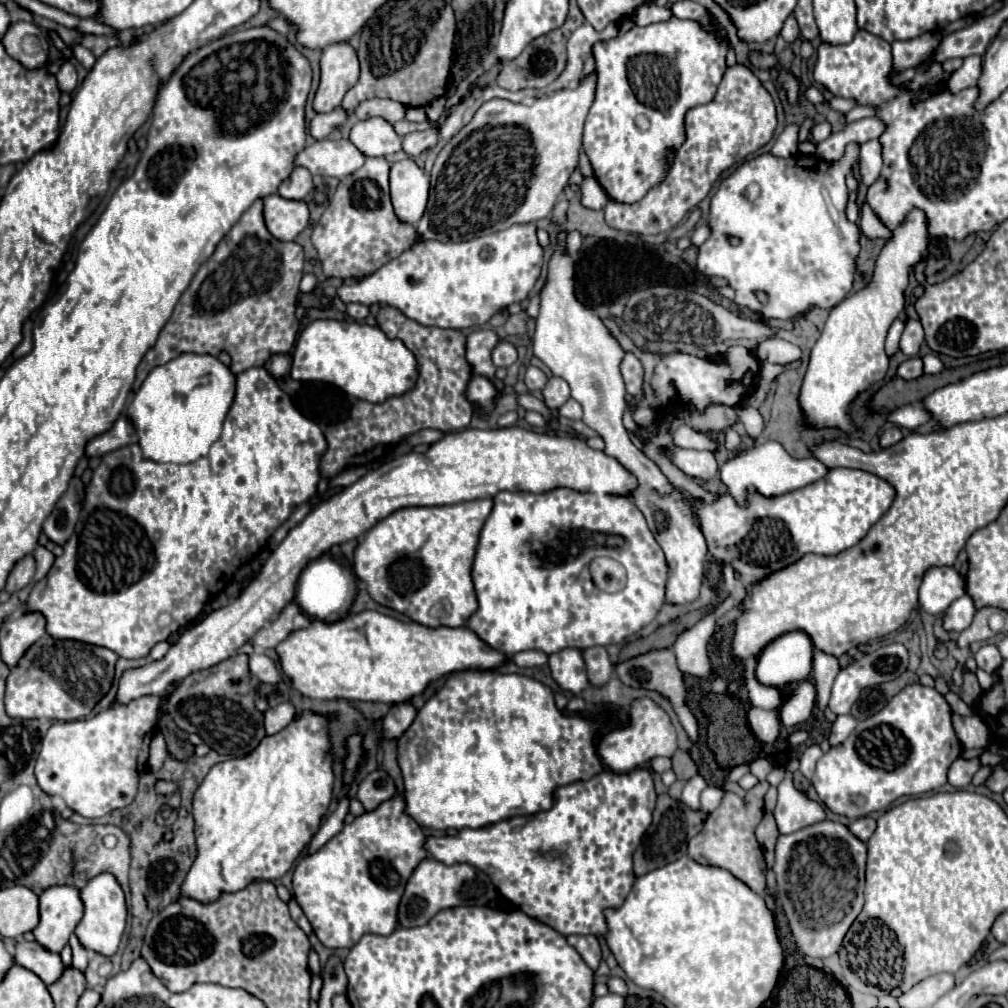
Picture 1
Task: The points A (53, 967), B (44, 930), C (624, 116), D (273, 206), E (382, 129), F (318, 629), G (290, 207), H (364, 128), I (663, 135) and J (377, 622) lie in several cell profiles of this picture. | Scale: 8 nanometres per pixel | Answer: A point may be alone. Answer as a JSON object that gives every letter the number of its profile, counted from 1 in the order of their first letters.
{"A":1,"B":2,"C":3,"D":4,"E":5,"F":6,"G":4,"H":5,"I":3,"J":6}

